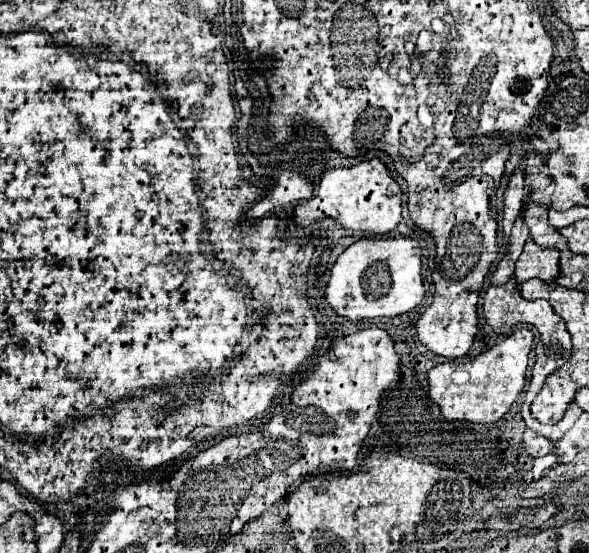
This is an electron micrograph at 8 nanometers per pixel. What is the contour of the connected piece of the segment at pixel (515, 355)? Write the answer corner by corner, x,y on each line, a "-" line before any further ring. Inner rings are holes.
517,329
503,343
491,347
467,363
439,363
431,367
427,371
431,399
441,407
445,419
461,419
473,423
499,421
525,387
531,345
533,333
529,329

